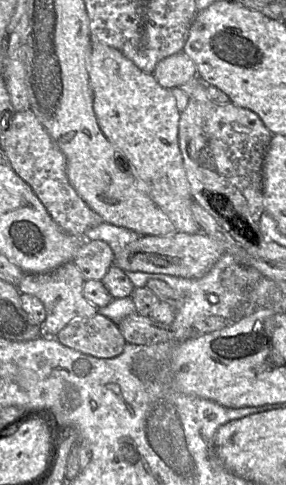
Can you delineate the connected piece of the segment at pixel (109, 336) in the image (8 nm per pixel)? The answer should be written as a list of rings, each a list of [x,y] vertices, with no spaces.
[[[99,313],[75,318],[56,339],[66,347],[97,358],[117,357],[126,345],[118,325]]]

